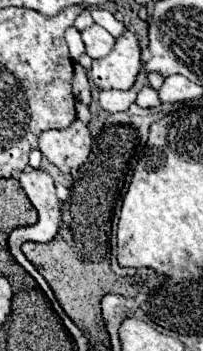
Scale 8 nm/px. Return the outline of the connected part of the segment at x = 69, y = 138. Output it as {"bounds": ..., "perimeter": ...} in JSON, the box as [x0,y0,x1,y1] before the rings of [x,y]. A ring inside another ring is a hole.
{"bounds":[38,120,92,172],"perimeter":[[[74,120],[64,130],[46,130],[40,134],[38,148],[48,162],[52,162],[60,172],[72,172],[80,168],[92,148],[92,136],[88,126]]]}

